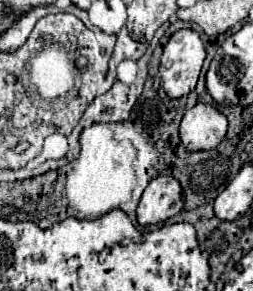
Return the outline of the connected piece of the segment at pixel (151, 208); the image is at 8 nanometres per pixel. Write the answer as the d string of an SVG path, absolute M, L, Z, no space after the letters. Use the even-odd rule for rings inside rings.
M154 177L142 193L140 205L136 209L140 225L162 223L184 207L180 183L174 177Z

